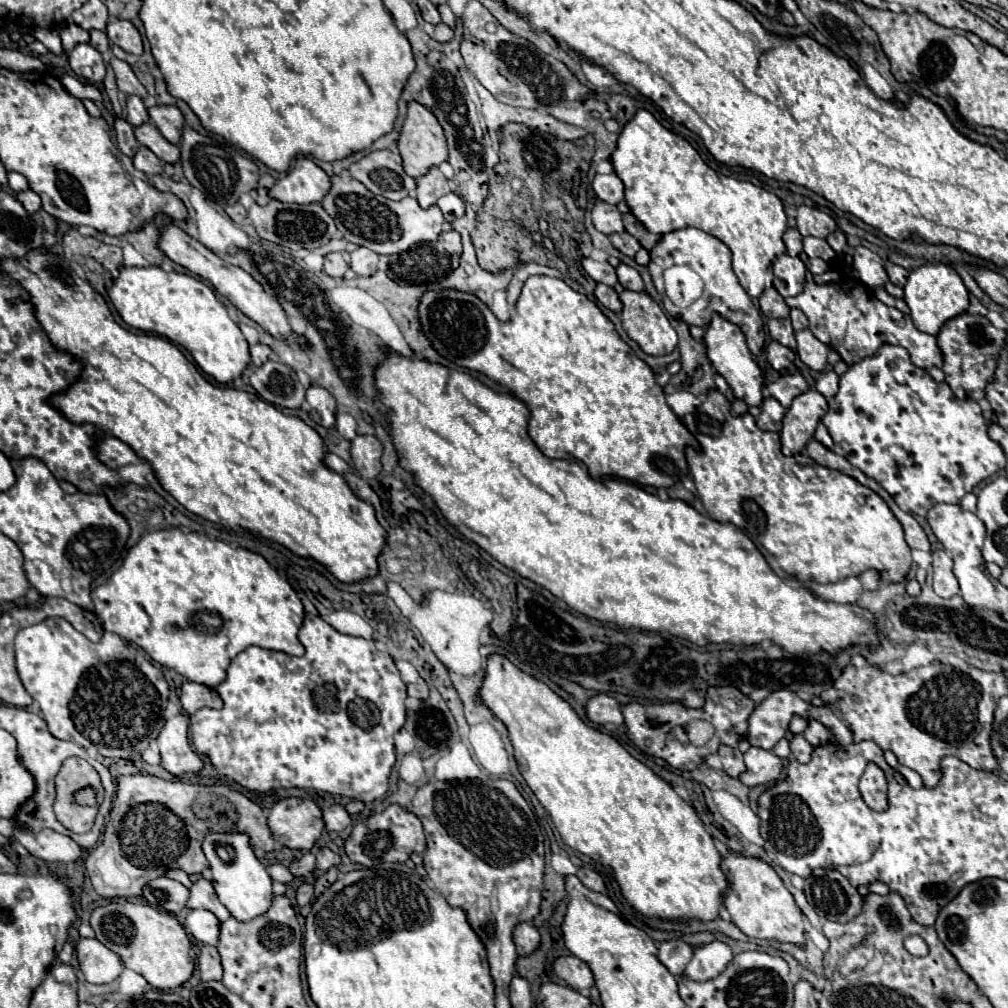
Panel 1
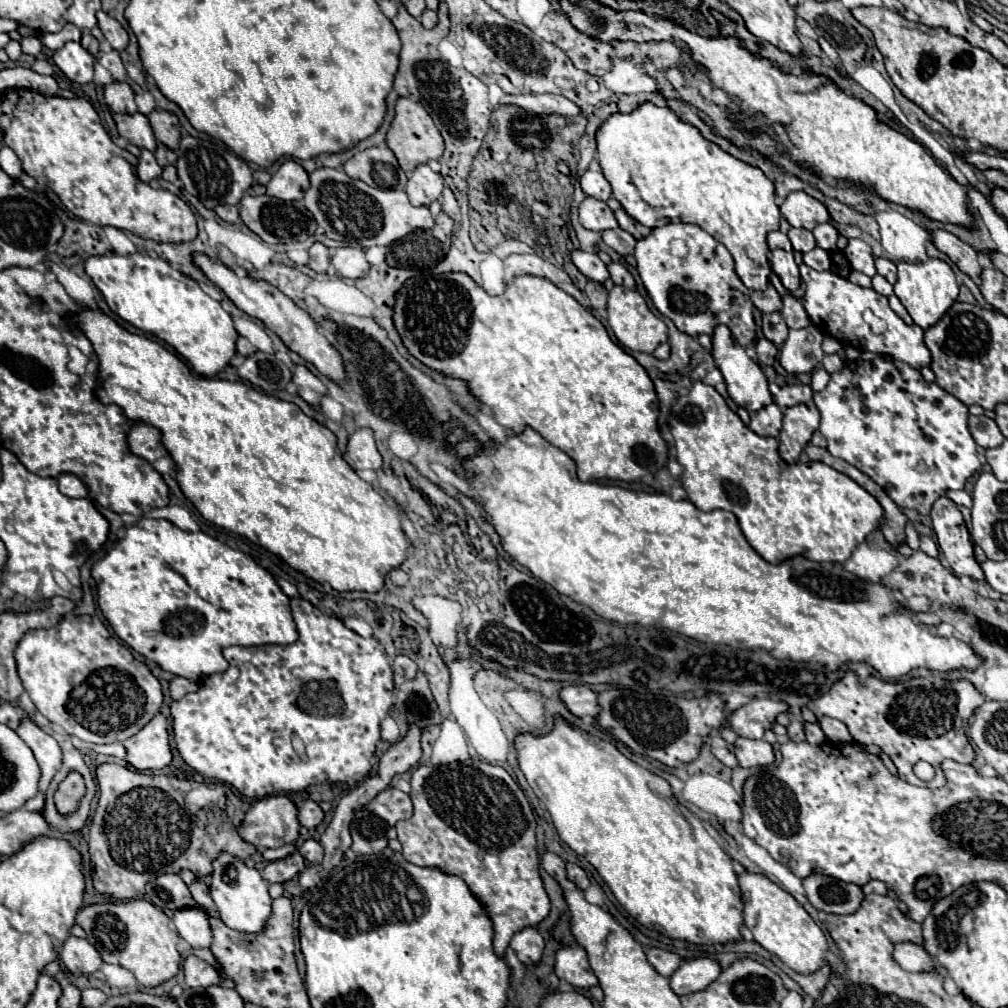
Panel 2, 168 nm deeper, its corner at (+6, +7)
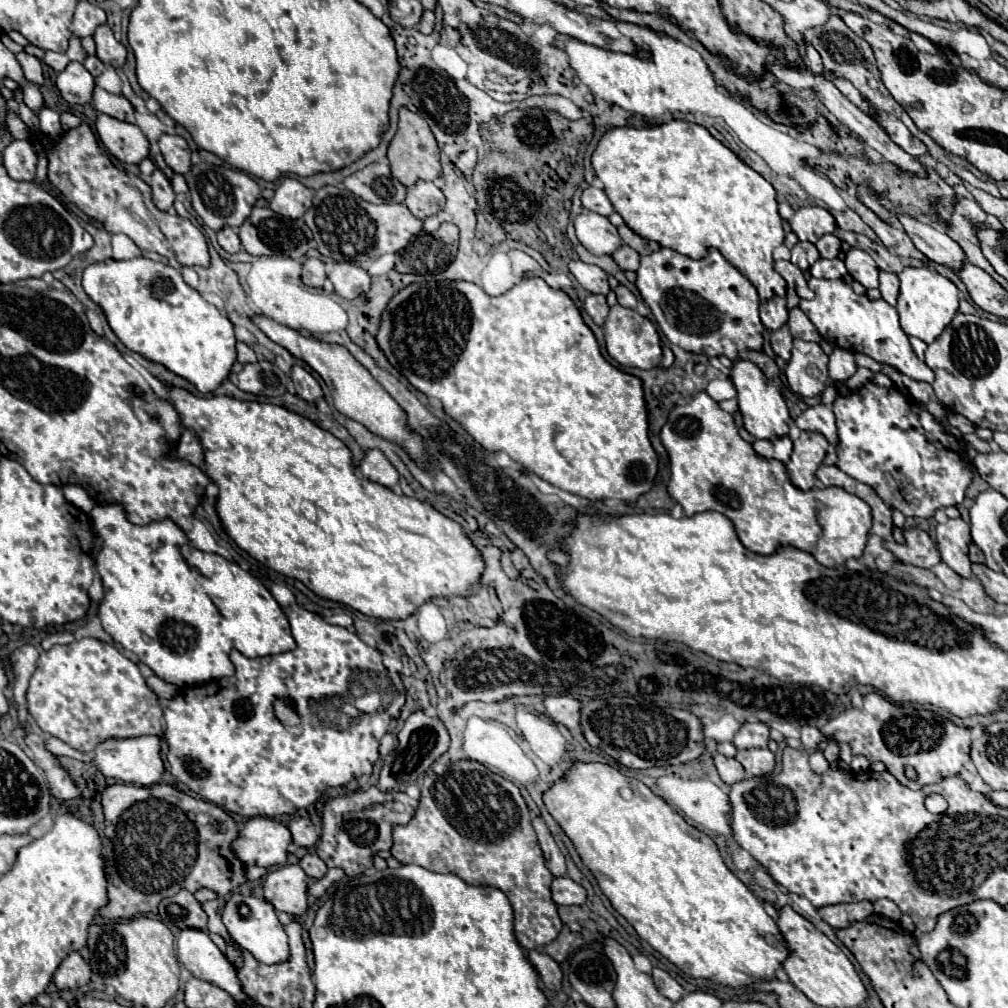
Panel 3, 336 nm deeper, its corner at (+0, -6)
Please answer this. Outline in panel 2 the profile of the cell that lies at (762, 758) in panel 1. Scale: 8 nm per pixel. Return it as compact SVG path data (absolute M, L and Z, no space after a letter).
M738 738L734 742L734 752L744 768L752 766L768 766L774 762L772 746L766 740L750 740L750 738Z

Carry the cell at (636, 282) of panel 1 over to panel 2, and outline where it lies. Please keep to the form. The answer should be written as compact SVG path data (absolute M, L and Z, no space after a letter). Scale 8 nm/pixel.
M612 262L612 264L608 266L608 272L610 272L610 278L614 280L614 284L616 284L616 286L634 288L634 278L632 278L632 274L630 274L622 264Z

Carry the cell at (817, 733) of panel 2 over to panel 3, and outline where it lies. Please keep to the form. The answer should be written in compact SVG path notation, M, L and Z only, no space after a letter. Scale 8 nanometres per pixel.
M816 749L816 751L810 755L810 767L812 767L816 773L824 773L824 771L830 767L820 749Z

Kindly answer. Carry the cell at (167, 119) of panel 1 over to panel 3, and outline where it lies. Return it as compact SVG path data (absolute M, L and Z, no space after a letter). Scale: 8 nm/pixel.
M162 135L158 139L158 145L160 145L164 161L174 173L182 173L182 175L188 173L188 169L192 167L190 147L180 135Z

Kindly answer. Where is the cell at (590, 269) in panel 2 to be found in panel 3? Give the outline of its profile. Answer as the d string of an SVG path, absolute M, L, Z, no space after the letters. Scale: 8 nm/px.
M570 261L570 273L576 277L576 281L590 293L600 293L608 295L610 285L608 285L608 275L596 265L588 265L582 261Z

